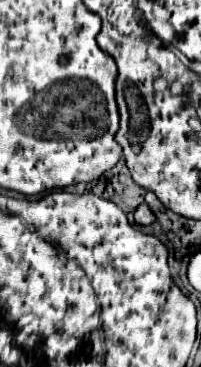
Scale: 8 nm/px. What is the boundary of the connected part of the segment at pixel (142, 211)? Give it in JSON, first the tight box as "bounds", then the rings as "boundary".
{"bounds":[134,204,154,224],"boundary":[[[140,204],[140,206],[136,208],[136,212],[134,212],[134,222],[136,222],[136,224],[150,224],[150,222],[154,222],[152,210],[150,210],[146,204]]]}

